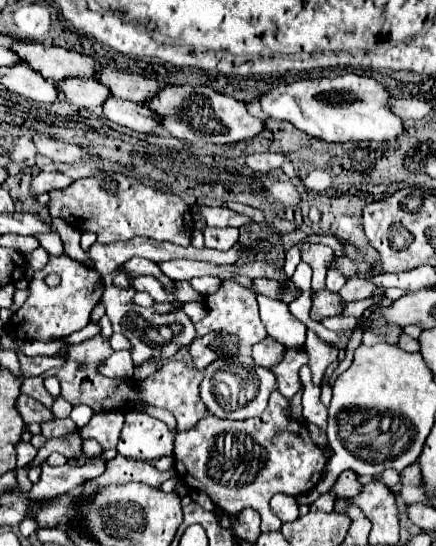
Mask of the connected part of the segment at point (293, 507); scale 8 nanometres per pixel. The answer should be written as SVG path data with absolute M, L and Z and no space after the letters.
M275 495L271 499L271 509L273 513L283 521L283 523L289 523L289 521L295 521L299 517L299 503L295 497L287 497L287 495Z

